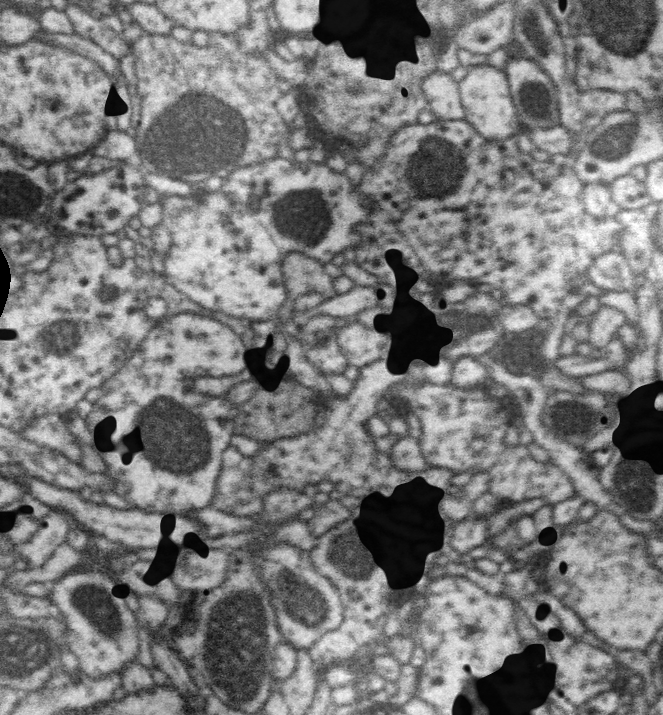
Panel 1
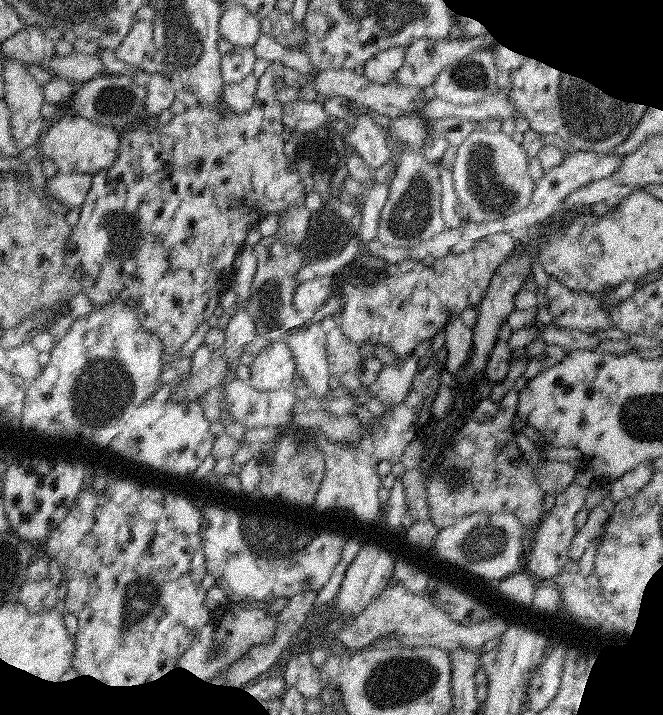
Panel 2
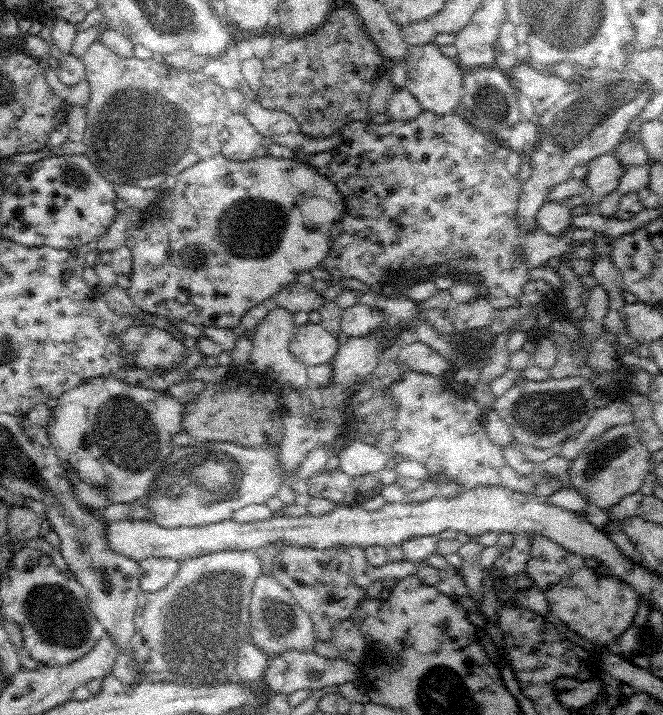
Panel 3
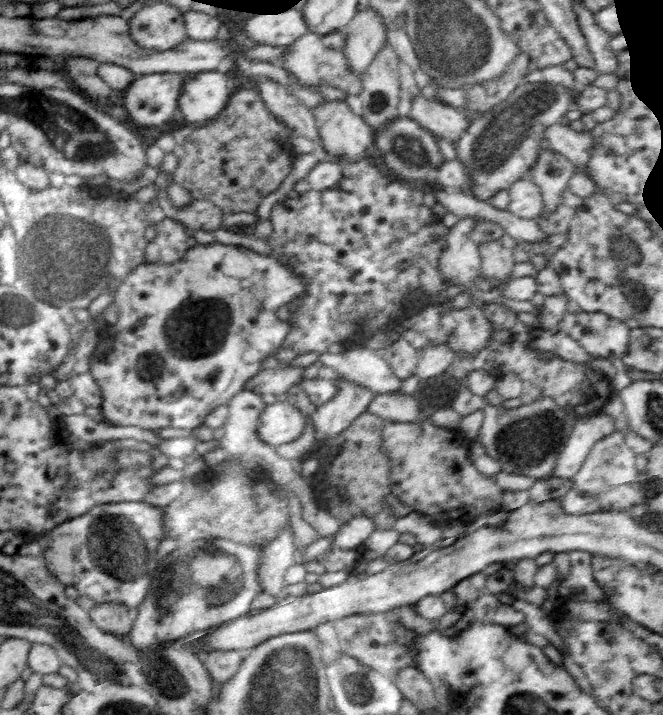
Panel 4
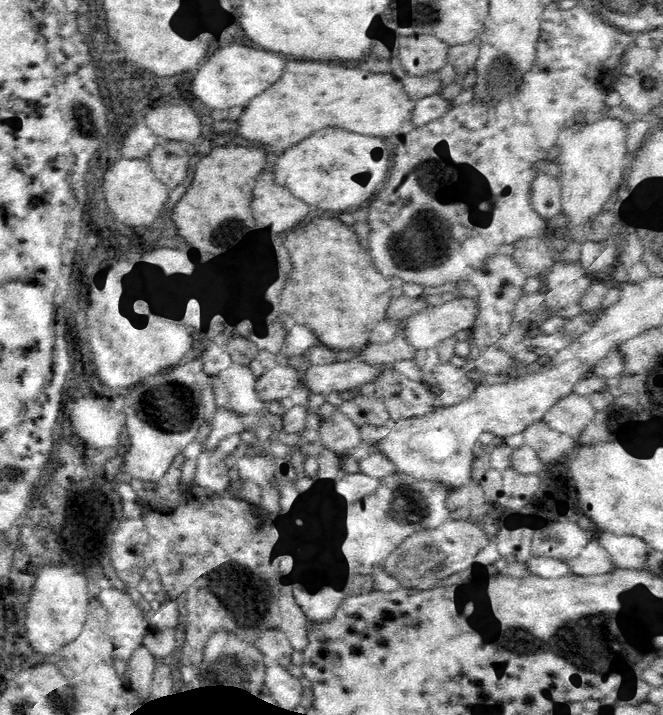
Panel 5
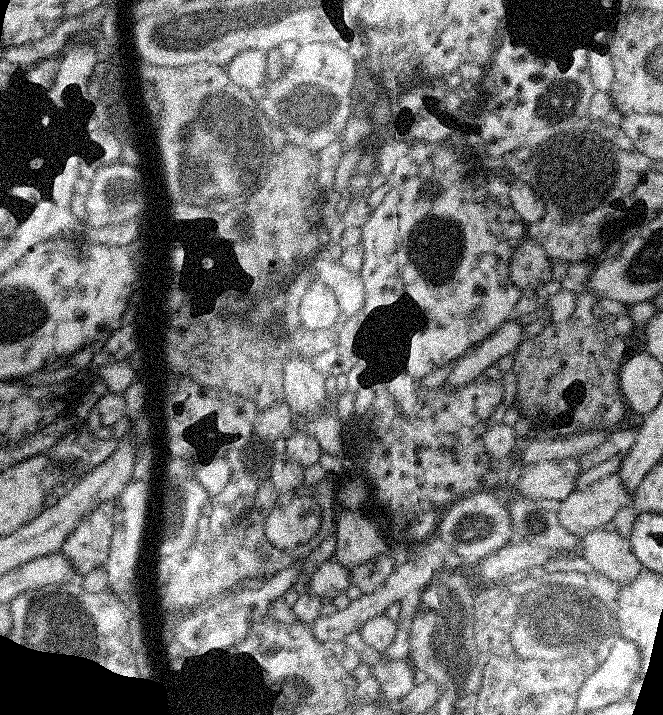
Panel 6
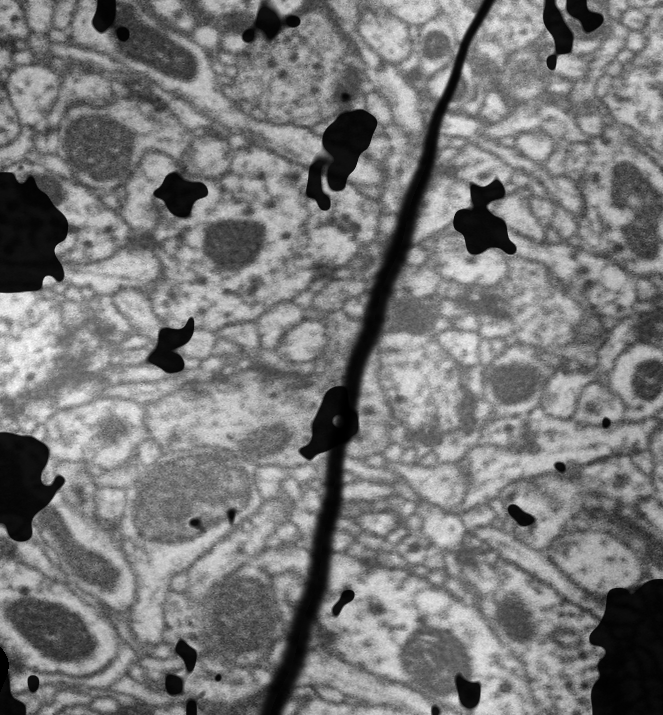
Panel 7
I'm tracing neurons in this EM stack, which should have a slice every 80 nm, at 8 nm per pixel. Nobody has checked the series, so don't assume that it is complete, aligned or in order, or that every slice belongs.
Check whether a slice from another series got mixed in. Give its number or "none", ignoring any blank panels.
5

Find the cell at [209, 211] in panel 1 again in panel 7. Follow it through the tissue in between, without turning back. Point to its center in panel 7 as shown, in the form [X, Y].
[233, 246]

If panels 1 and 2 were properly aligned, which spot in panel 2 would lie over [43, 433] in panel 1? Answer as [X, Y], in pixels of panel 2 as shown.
[219, 648]

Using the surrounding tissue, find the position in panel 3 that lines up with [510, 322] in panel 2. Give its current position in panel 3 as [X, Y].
[462, 532]

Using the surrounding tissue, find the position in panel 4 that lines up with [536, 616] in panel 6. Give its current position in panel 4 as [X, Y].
[461, 59]

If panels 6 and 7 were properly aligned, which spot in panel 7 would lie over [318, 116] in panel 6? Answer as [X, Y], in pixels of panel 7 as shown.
[120, 423]

